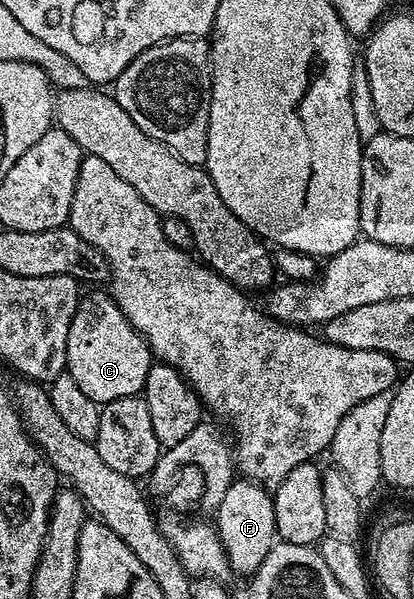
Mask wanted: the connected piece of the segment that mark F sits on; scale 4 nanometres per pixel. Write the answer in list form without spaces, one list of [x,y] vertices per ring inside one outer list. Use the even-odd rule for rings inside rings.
[[[236,478],[231,481],[225,498],[221,498],[221,506],[213,513],[213,523],[219,530],[230,571],[240,572],[244,578],[254,576],[261,562],[265,562],[265,554],[277,543],[275,501],[272,493],[254,480]]]

